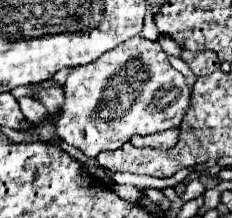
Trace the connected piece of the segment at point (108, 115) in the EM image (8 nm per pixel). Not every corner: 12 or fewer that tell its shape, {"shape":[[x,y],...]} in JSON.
{"shape":[[134,36],[78,66],[58,116],[18,98],[32,124],[96,158],[174,128],[186,76]]}

